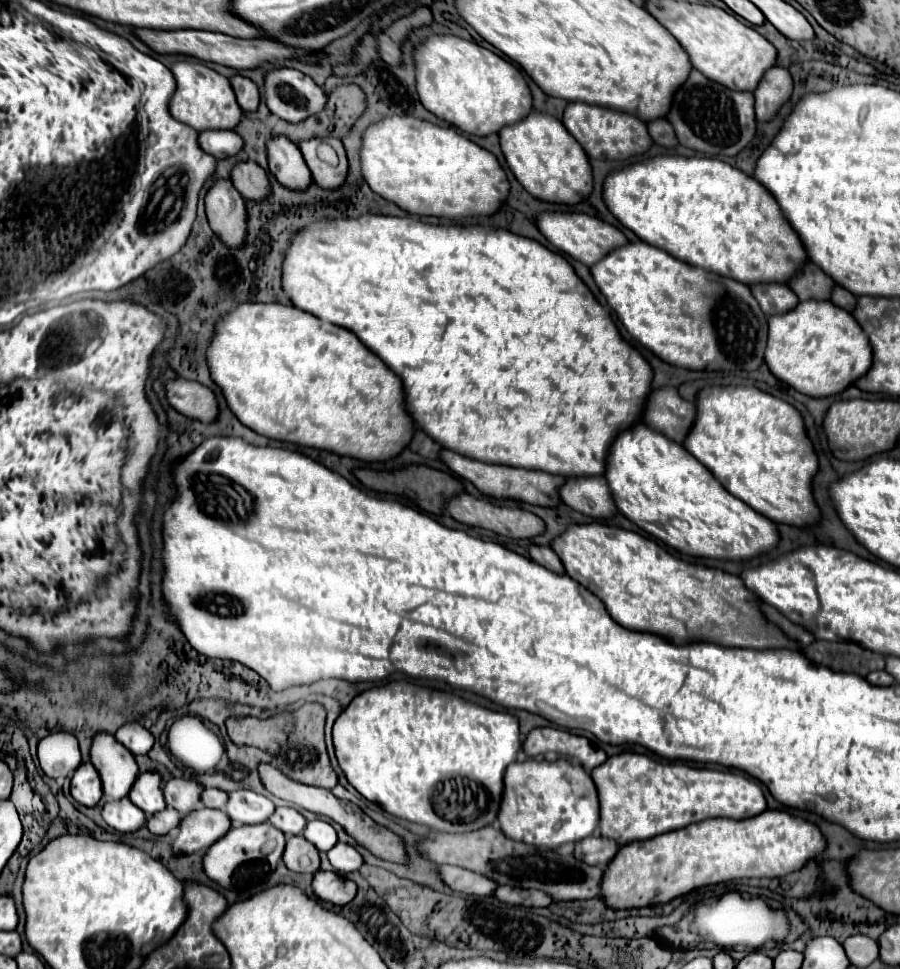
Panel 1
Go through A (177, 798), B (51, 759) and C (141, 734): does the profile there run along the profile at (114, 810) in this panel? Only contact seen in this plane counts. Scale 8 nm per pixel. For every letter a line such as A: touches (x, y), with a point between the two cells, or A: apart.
A: apart
B: apart
C: apart

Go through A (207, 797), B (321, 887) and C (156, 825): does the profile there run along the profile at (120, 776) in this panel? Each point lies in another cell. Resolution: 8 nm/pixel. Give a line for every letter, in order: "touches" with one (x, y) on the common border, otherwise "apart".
A: apart
B: apart
C: apart

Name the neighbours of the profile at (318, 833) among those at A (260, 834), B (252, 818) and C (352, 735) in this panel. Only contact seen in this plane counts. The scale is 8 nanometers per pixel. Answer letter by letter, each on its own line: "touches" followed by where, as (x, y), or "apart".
A: apart
B: apart
C: apart

